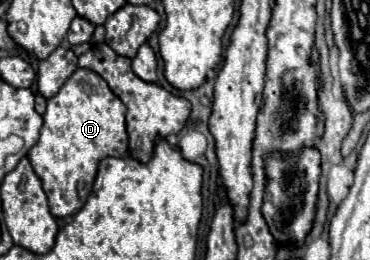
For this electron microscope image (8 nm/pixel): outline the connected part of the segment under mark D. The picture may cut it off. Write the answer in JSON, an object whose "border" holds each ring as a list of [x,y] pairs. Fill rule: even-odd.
{"border":[[[77,68],[61,90],[47,100],[39,142],[29,150],[29,162],[43,182],[51,214],[73,216],[91,194],[97,166],[103,158],[127,156],[127,128],[123,102],[109,90],[107,82],[93,70]]]}

